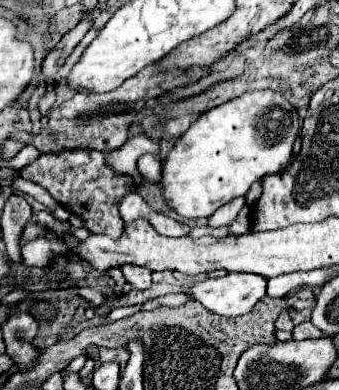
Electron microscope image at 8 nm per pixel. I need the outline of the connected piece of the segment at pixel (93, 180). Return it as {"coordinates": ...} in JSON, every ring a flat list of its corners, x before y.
{"coordinates":[[90,149,40,155,40,159,36,159,26,169,22,169,22,177,48,189,58,203,62,203,74,215,82,217,90,233,110,235,112,239,120,239,124,231,124,223,118,213,118,203,128,193,126,185,134,181,128,175,120,175,114,179,112,169,104,163,104,155,106,155,104,151,90,151]]}

